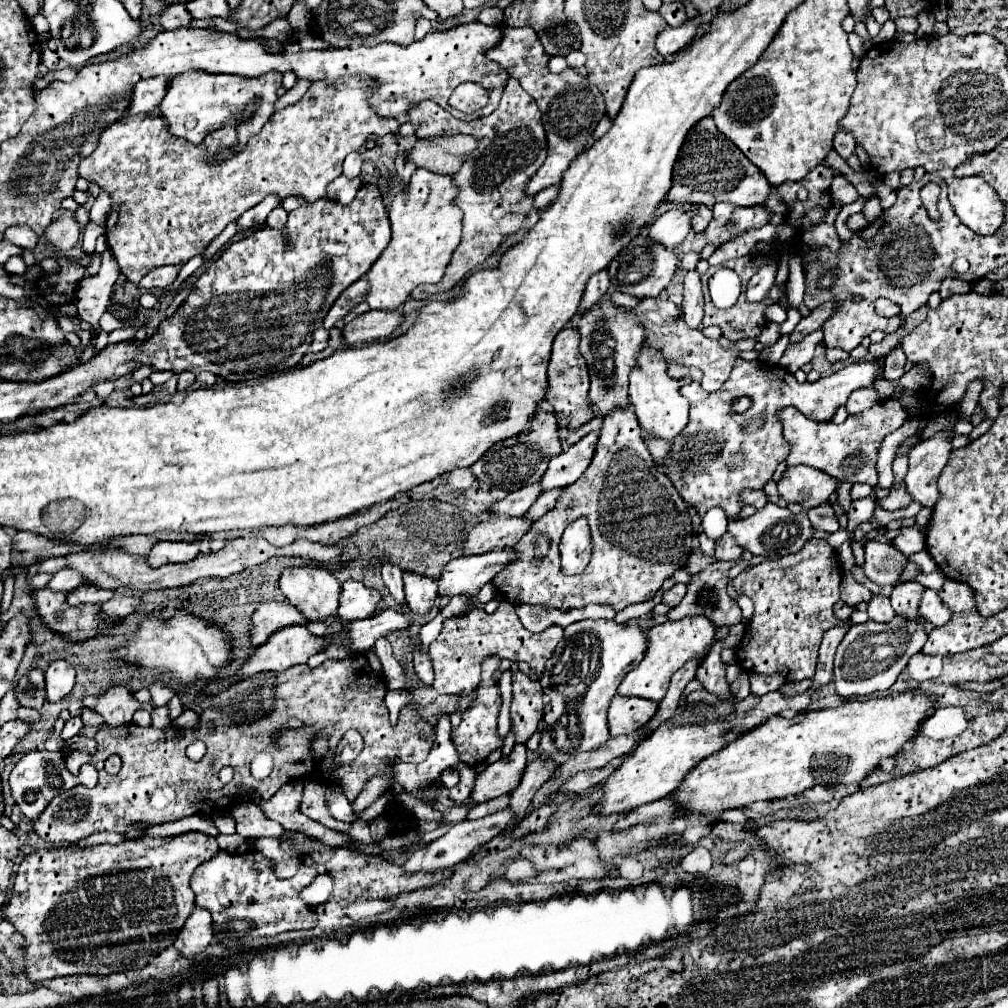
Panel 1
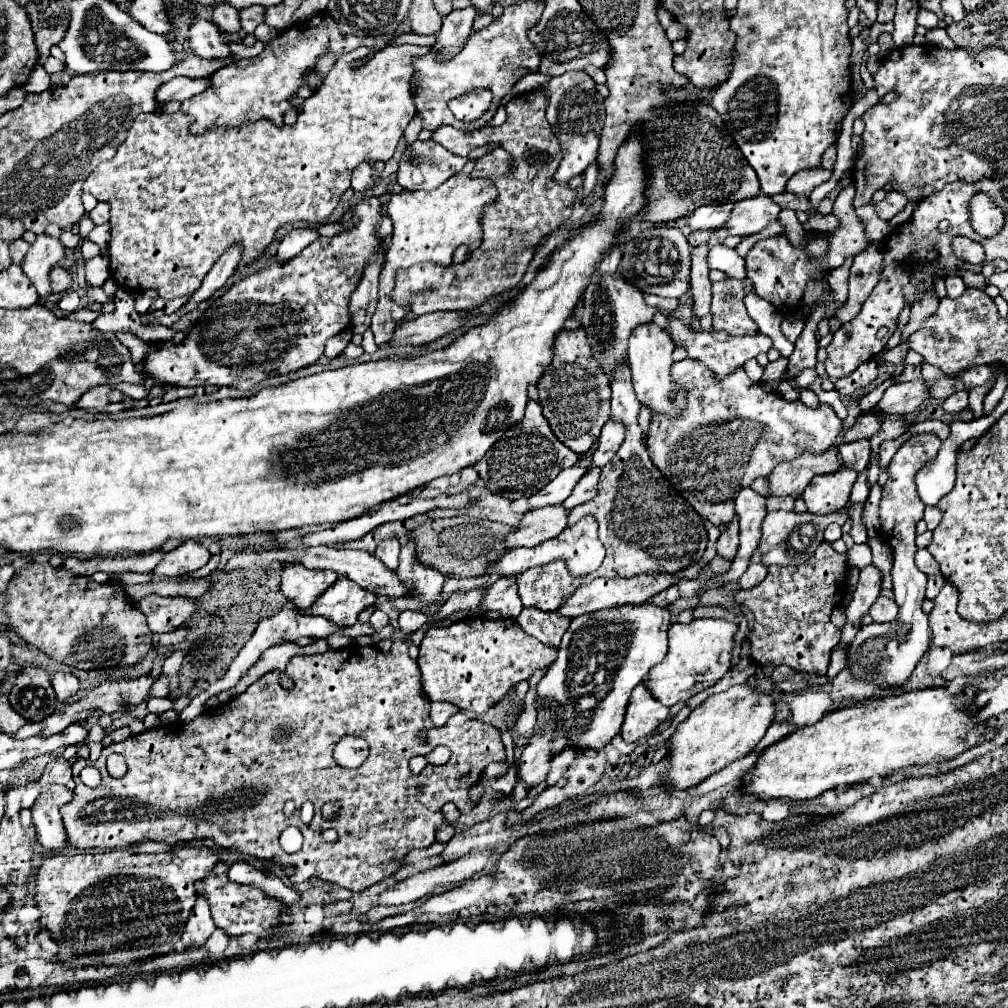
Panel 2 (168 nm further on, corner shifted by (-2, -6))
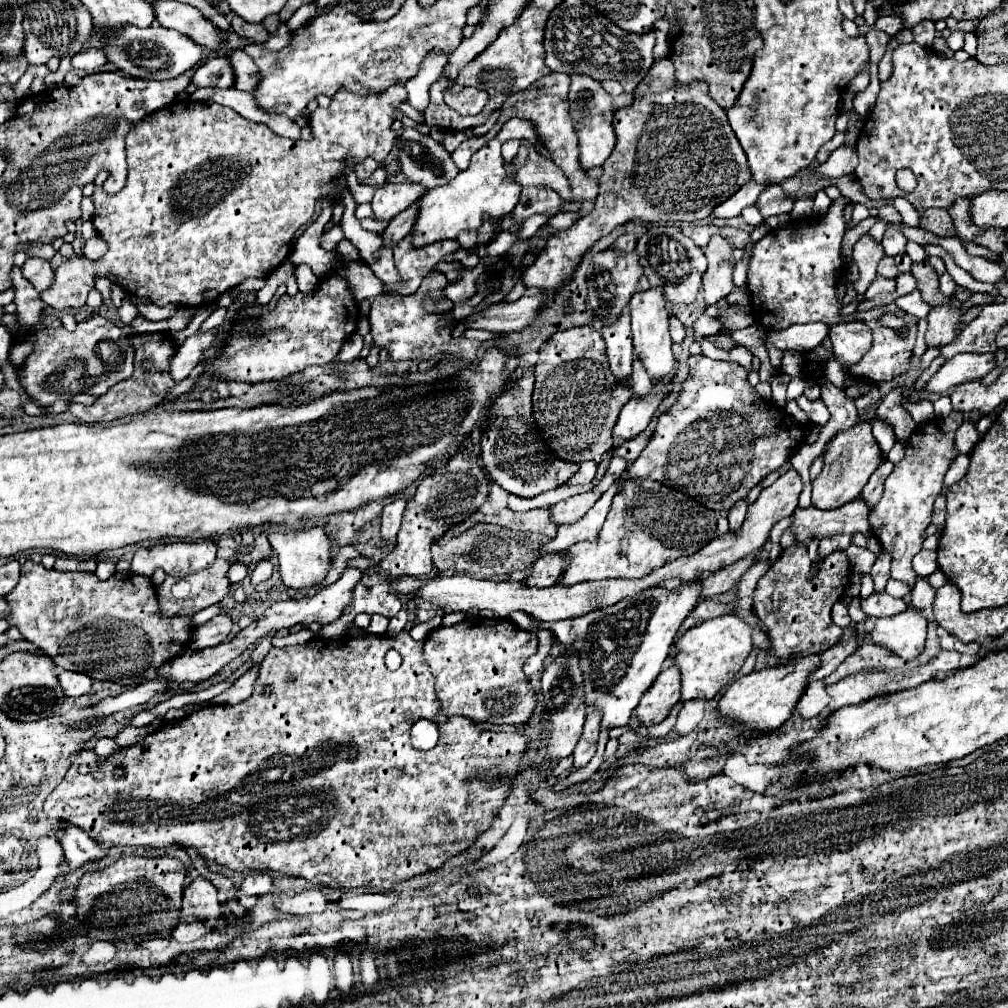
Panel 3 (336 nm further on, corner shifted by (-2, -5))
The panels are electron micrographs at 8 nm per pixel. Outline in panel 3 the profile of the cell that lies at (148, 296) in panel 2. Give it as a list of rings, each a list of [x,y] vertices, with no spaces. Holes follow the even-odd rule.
[[[125,302],[117,312],[119,312],[119,320],[121,320],[123,324],[131,324],[131,320],[139,314],[139,312],[137,312],[137,306],[135,306],[133,302]]]

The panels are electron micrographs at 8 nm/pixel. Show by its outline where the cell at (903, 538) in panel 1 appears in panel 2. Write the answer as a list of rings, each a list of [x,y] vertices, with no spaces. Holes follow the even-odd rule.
[[[923,433],[907,439],[899,451],[893,455],[887,471],[889,471],[889,481],[883,485],[883,497],[881,497],[881,529],[883,529],[883,539],[891,545],[893,549],[893,593],[894,600],[898,605],[899,613],[895,621],[891,623],[871,623],[863,625],[855,639],[851,641],[847,649],[847,667],[853,671],[853,675],[861,681],[873,683],[881,689],[889,687],[901,687],[927,647],[931,645],[931,635],[929,635],[929,625],[927,625],[927,615],[921,609],[923,597],[925,597],[925,587],[927,587],[927,575],[917,569],[915,565],[915,523],[923,517],[925,503],[919,499],[913,475],[925,461],[937,455],[937,449],[941,447],[941,439],[933,433]]]

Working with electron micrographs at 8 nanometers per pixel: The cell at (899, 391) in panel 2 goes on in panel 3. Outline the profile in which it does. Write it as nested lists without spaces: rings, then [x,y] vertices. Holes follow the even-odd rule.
[[[957,354],[925,386],[927,392],[945,394],[967,380],[979,380],[995,368],[993,354]]]

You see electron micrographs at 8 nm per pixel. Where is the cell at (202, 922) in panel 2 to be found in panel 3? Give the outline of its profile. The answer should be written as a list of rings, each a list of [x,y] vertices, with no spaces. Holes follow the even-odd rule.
[[[195,878],[183,890],[183,916],[199,916],[209,926],[217,926],[219,920],[219,898],[217,888],[207,878]]]

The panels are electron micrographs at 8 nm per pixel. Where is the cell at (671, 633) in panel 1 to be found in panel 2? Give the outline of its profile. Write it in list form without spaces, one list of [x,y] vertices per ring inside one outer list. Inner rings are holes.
[[[693,619],[689,625],[675,623],[669,627],[669,651],[645,677],[645,687],[665,707],[673,707],[699,691],[715,685],[727,671],[733,657],[733,635],[737,625],[725,619]]]

